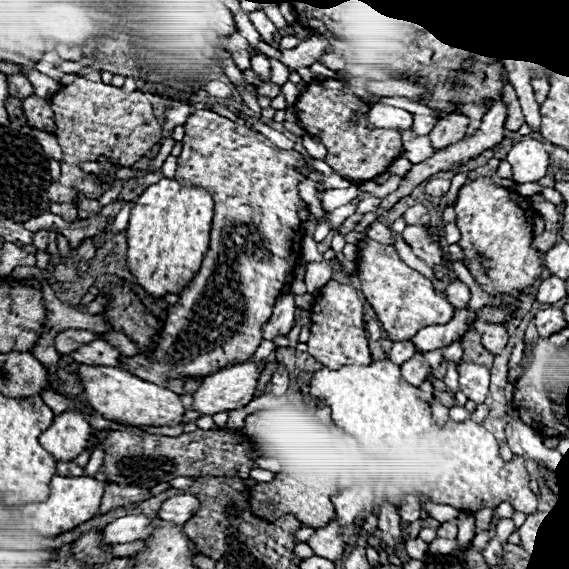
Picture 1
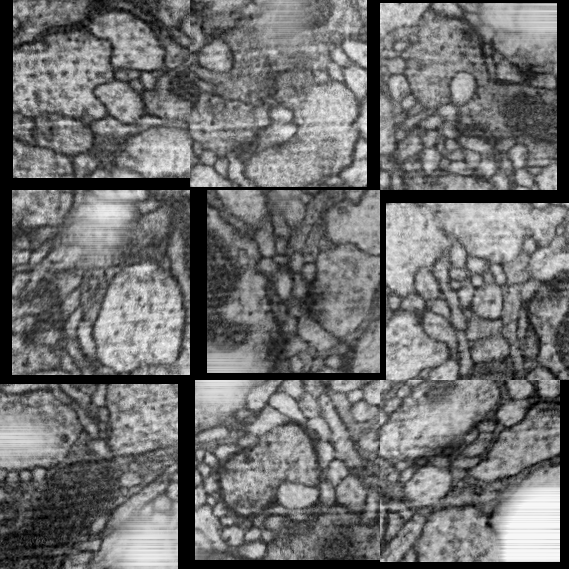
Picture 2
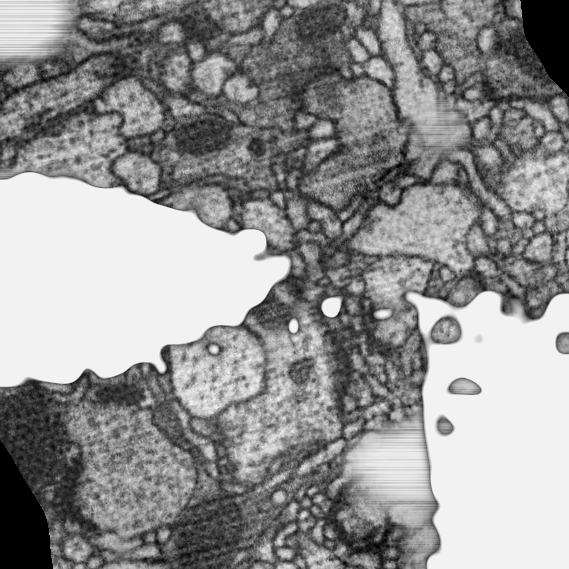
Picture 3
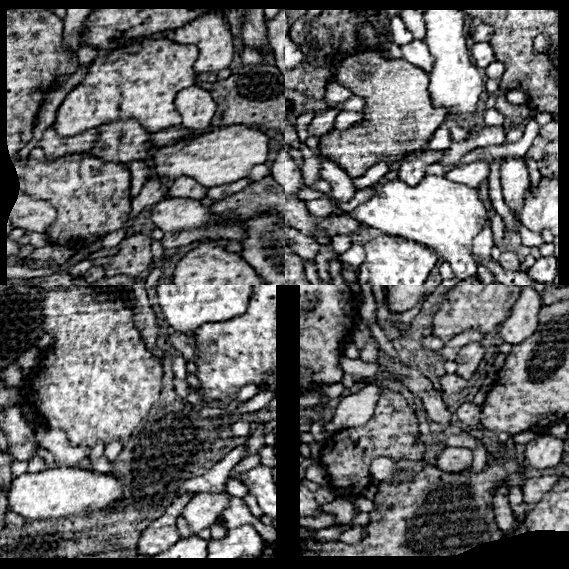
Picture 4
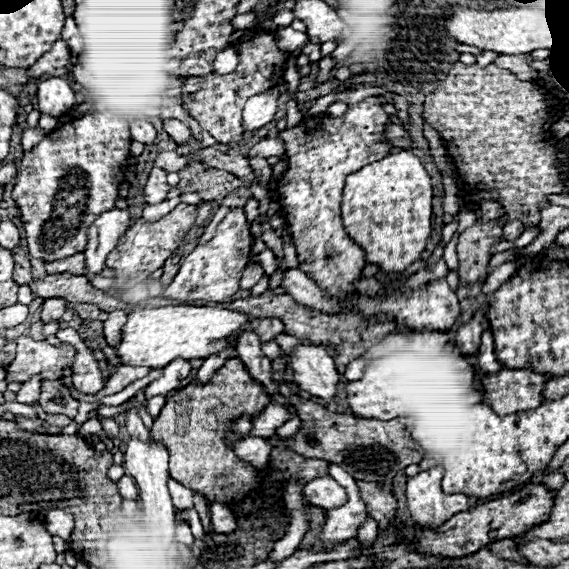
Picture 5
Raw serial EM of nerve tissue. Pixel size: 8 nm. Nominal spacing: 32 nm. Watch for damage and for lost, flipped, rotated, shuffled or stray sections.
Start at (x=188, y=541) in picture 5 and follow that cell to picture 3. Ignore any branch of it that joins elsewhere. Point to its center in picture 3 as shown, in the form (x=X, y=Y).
(x=367, y=38)

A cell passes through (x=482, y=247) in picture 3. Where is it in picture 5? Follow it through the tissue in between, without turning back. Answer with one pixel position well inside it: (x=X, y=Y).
(x=115, y=320)

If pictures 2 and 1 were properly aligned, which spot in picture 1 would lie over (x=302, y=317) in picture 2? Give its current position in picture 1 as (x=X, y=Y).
(x=307, y=285)

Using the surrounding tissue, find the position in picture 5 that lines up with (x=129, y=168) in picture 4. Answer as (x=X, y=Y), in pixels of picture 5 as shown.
(x=497, y=362)

